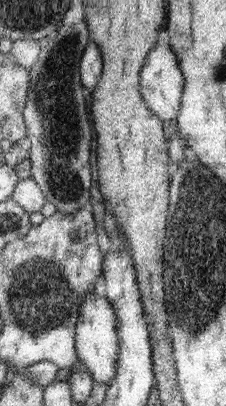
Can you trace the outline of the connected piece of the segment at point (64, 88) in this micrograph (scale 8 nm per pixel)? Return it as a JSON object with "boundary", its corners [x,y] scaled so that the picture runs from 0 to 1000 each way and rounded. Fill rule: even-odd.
{"boundary":[[[327,57],[265,74],[257,86],[204,101],[173,148],[137,170],[133,229],[115,268],[102,273],[119,305],[124,362],[142,362],[124,387],[137,392],[137,436],[190,470],[199,490],[252,512],[252,520],[301,527],[398,512],[398,352],[407,352],[407,303],[381,278],[381,239],[367,204],[345,190],[345,150],[367,140],[389,106],[381,57]],[[177,200],[186,234],[177,239]],[[283,308],[283,313],[265,313]]]}

